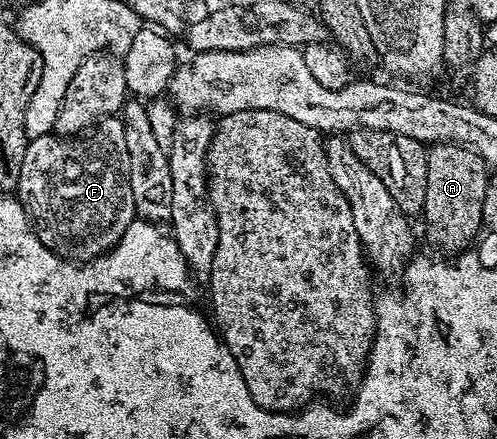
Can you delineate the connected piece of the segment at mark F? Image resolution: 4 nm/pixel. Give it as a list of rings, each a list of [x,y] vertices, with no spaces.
[[[122,118],[98,120],[86,137],[64,137],[52,133],[30,140],[25,149],[25,159],[21,161],[17,198],[31,218],[31,226],[41,245],[48,247],[56,255],[83,257],[88,253],[110,251],[121,241],[125,229],[129,229],[129,225],[137,217],[129,185],[129,154],[126,152]]]

